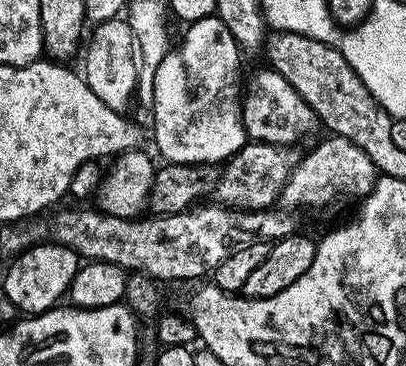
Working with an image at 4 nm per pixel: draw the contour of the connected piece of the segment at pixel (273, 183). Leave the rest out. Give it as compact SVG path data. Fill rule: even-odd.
M259 140L247 142L237 154L225 161L222 176L213 190L217 203L239 210L269 209L277 205L292 170L298 165L298 150L297 147L285 144L265 144Z

